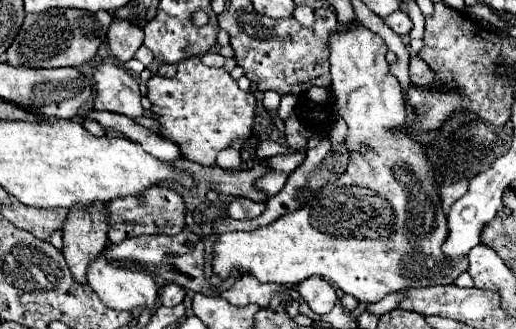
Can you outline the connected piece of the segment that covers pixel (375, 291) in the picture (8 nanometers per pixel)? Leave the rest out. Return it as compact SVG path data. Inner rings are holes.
M361 23L339 29L331 37L331 89L337 103L337 115L347 123L347 169L329 185L331 189L323 187L301 209L283 215L271 225L249 233L235 231L219 235L213 253L213 273L227 279L231 269L237 267L239 273L251 273L261 283L295 285L311 275L319 275L359 301L377 303L385 295L407 287L449 285L467 271L467 259L457 263L455 259L447 259L441 251L441 243L449 231L447 215L443 213L441 197L435 187L435 169L427 159L423 143L409 131L403 93L397 79L389 73L385 53L385 41Z

